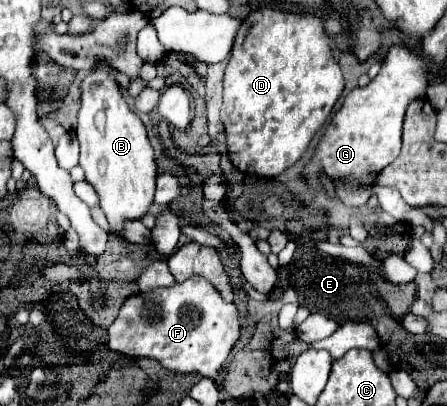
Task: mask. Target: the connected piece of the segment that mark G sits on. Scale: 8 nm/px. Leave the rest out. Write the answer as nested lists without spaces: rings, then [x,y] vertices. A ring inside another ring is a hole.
[[[392,46],[388,50],[386,60],[382,62],[382,70],[378,72],[378,76],[370,80],[368,86],[354,88],[346,96],[342,108],[336,112],[324,138],[320,140],[312,162],[304,170],[304,176],[312,182],[318,182],[320,172],[324,170],[324,174],[336,180],[356,180],[374,184],[376,174],[384,166],[392,164],[400,154],[402,120],[408,104],[416,98],[422,98],[428,86],[428,62],[406,46]]]

